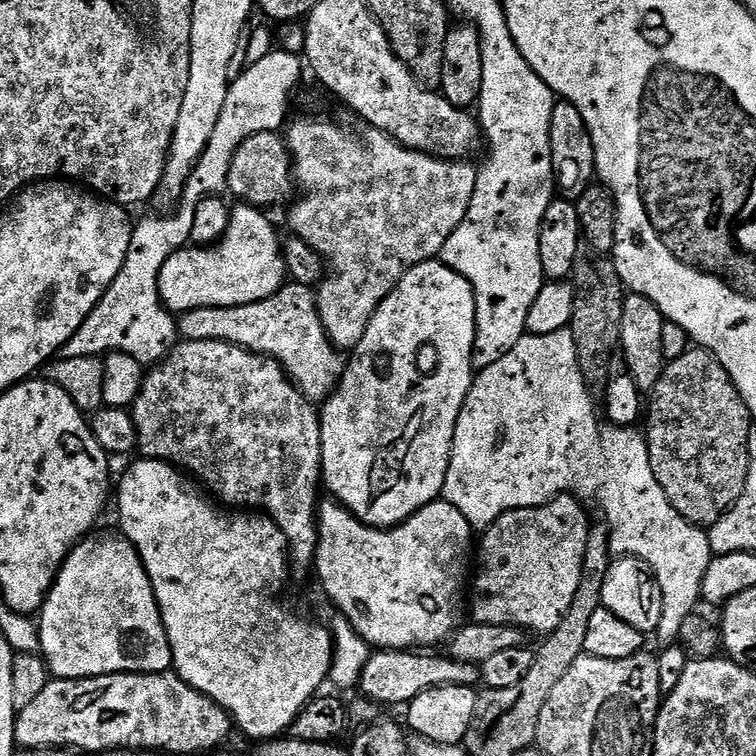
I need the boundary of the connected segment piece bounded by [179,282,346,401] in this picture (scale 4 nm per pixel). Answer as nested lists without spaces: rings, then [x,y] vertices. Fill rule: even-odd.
[[[285,282],[273,296],[249,305],[229,308],[196,308],[179,317],[184,340],[225,340],[279,360],[289,373],[301,368],[316,372],[321,401],[329,400],[344,376],[346,360],[341,349],[335,348],[322,326],[318,314],[316,292],[309,285]]]

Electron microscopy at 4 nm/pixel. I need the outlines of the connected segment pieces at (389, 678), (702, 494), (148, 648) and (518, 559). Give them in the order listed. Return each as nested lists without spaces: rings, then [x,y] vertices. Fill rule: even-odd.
[[[405,649],[375,651],[362,672],[358,685],[359,693],[365,699],[373,700],[381,706],[387,704],[404,706],[428,689],[441,688],[443,685],[476,688],[480,684],[480,665],[458,662],[446,654],[434,656],[430,653]]]
[[[692,346],[677,360],[665,363],[662,378],[650,393],[649,400],[652,401],[646,404],[646,439],[650,466],[654,470],[654,478],[658,478],[658,486],[662,486],[674,510],[678,510],[678,514],[691,524],[716,524],[718,518],[738,502],[746,486],[748,439],[754,430],[754,417],[748,412],[742,394],[738,394],[730,374],[716,361],[716,357],[704,348]]]
[[[119,531],[99,532],[85,536],[64,559],[44,607],[38,613],[44,663],[49,673],[61,680],[85,680],[119,672],[167,672],[172,668],[172,651],[142,558]]]
[[[561,494],[537,508],[510,510],[489,528],[483,529],[481,536],[484,537],[478,540],[478,559],[474,564],[474,579],[470,584],[471,619],[475,623],[514,626],[539,634],[555,630],[558,622],[562,622],[570,610],[570,602],[574,602],[578,582],[582,579],[582,558],[586,558],[586,538],[590,527],[590,519],[583,507],[585,505],[577,497]]]

